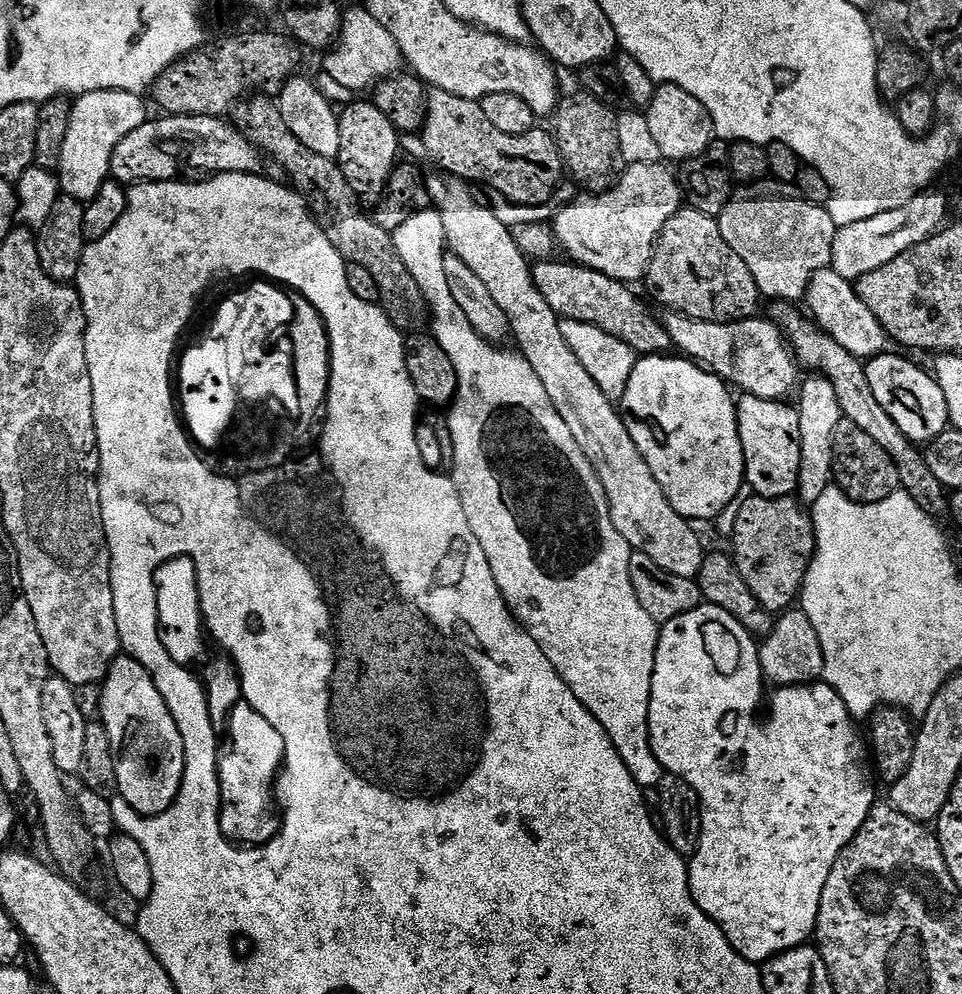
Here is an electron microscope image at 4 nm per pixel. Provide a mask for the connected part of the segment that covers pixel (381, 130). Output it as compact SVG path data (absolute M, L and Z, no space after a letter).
M371 102L352 104L340 117L340 155L342 165L350 186L357 196L367 198L379 197L388 187L388 180L398 167L396 155L400 152L401 133L388 121L386 114L378 110Z

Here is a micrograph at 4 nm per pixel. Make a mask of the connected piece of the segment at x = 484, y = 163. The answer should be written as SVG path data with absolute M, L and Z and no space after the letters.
M433 87L428 92L428 116L424 119L422 137L424 136L424 148L428 151L429 158L441 168L437 168L441 173L473 185L482 184L485 189L504 195L510 203L547 205L560 184L560 175L565 175L566 169L555 135L551 131L543 132L542 128L537 126L531 132L517 136L502 134L502 130L498 130L487 120L479 100L462 98Z

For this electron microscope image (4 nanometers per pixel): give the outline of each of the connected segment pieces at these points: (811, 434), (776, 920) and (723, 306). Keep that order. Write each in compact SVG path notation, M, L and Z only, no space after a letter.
M809 375L799 385L799 396L798 411L800 414L802 462L800 463L798 496L805 505L811 506L818 502L818 498L822 498L822 490L826 490L833 483L834 430L842 418L842 413L838 404L838 394L834 394L834 386L830 386L830 382L825 376Z
M704 602L699 608L690 610L660 628L660 637L654 658L654 678L650 682L650 706L648 707L648 733L654 758L663 766L665 773L680 776L694 790L700 799L702 814L702 834L698 850L690 857L688 864L688 885L694 902L726 934L730 946L742 954L754 965L760 966L775 956L781 956L792 948L807 945L813 939L820 913L822 890L826 890L826 878L834 870L840 852L860 833L873 804L877 803L874 781L874 768L870 763L870 752L867 747L860 748L860 736L856 733L857 721L846 710L839 694L830 685L795 684L792 688L783 686L775 689L772 701L768 704L768 717L760 721L760 703L764 700L766 681L760 665L760 650L757 641L734 618L718 606Z
M687 206L681 207L660 231L648 267L647 284L649 294L661 304L661 309L702 322L733 324L750 320L759 313L756 311L762 303L754 274L722 238L719 219Z

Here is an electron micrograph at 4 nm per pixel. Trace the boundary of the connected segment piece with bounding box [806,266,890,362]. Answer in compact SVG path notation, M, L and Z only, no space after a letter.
M831 266L823 268L810 282L807 304L807 311L818 327L830 338L834 338L834 342L838 342L842 350L854 354L859 360L867 362L872 357L889 351L890 341L887 332L878 322L878 318L870 314L870 306L862 302L853 281L842 278L842 274L835 272Z

